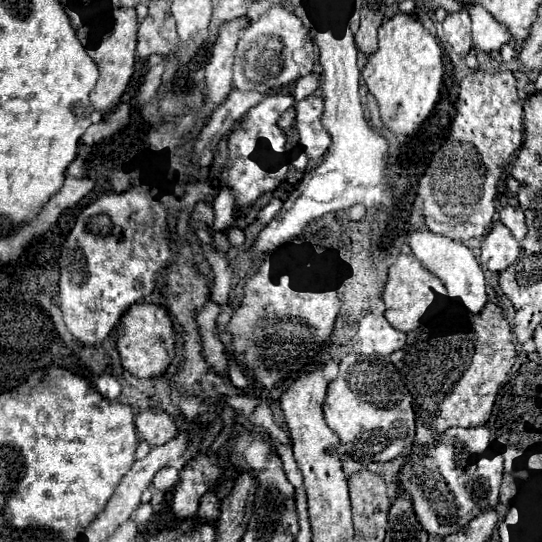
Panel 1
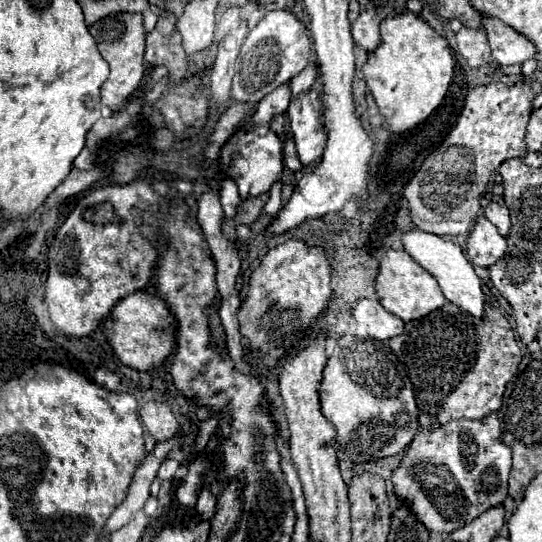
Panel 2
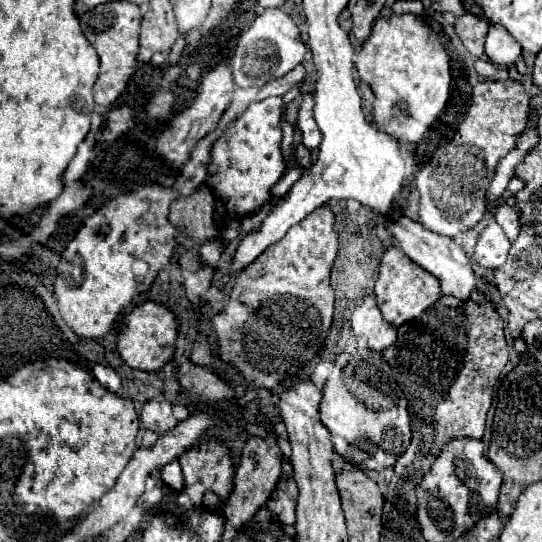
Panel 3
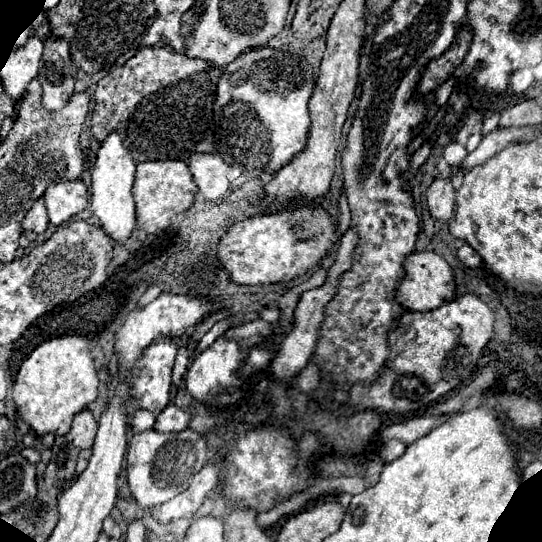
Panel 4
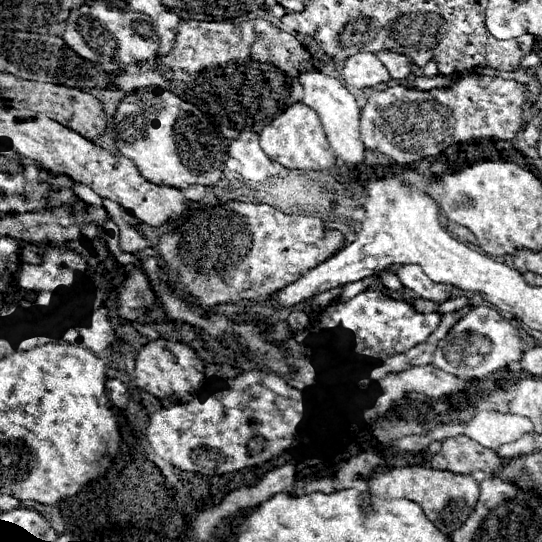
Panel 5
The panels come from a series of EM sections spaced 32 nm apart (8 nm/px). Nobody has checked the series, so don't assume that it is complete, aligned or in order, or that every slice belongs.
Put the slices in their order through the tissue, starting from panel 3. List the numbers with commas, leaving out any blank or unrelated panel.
3, 5, 1, 2, 4

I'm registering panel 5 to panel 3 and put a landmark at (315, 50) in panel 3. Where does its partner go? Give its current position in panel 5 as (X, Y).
(494, 300)

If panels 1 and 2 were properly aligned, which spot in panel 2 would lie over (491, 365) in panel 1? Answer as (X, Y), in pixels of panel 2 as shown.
(497, 363)

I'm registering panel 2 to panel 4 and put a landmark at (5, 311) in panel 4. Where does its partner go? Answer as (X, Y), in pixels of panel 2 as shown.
(485, 118)

